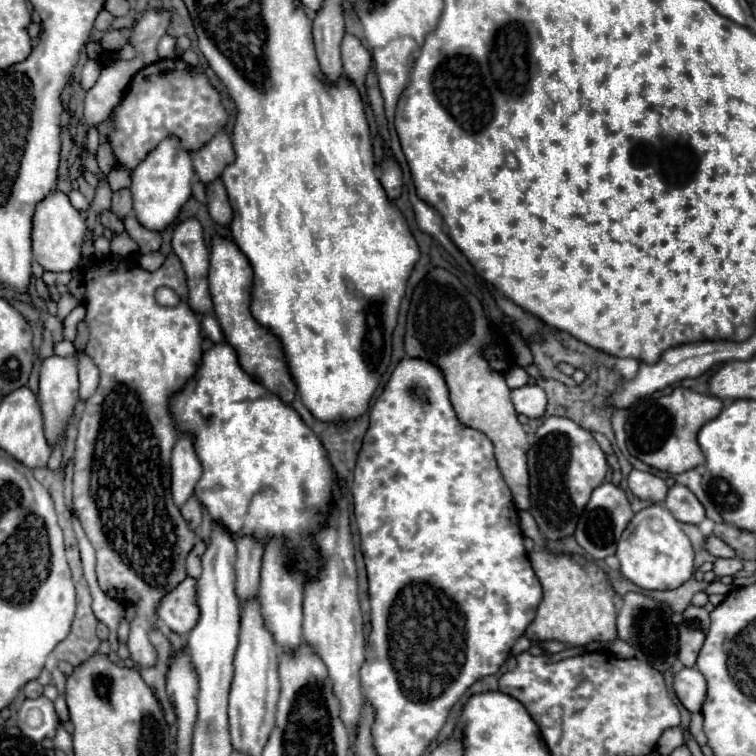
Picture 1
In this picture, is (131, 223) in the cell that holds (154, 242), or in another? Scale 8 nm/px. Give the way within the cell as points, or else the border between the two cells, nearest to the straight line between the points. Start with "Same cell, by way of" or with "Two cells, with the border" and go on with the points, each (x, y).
Same cell, by way of (142, 237)

